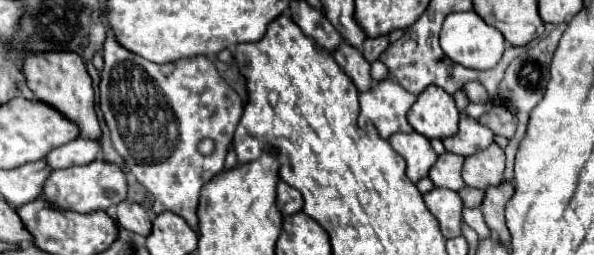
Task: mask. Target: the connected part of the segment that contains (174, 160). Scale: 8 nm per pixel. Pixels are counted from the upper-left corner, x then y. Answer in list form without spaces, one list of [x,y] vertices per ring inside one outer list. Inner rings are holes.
[[[108,30],[108,38],[104,42],[104,70],[100,80],[100,110],[110,128],[110,138],[114,142],[116,152],[124,158],[132,176],[154,196],[154,212],[170,210],[180,214],[190,226],[198,226],[196,208],[200,198],[200,188],[218,172],[224,170],[224,156],[228,146],[232,144],[234,130],[242,116],[242,100],[238,94],[220,78],[218,70],[206,56],[180,58],[178,62],[154,64],[138,54],[132,54],[124,46],[120,46]],[[210,138],[214,142],[212,154],[200,154],[198,144]]]

